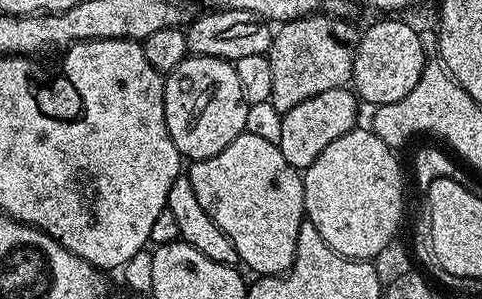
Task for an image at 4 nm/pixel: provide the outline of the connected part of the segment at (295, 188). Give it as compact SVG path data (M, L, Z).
M243 133L235 137L235 141L231 141L223 153L192 160L188 164L187 174L199 205L203 205L207 217L211 217L211 221L215 221L215 225L227 233L242 264L246 263L251 270L257 271L253 273L258 276L279 275L289 270L295 257L299 225L305 219L305 185L302 172L290 165L276 143Z

